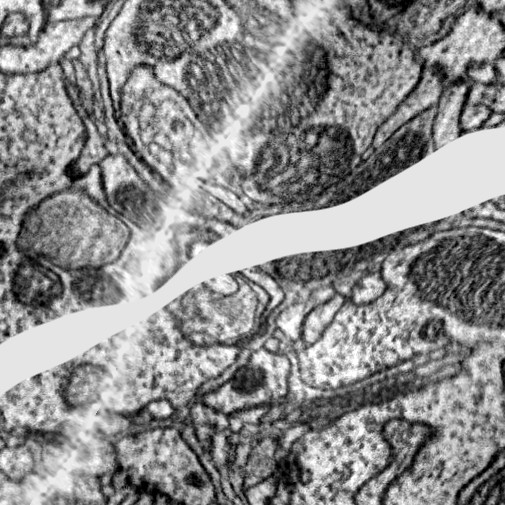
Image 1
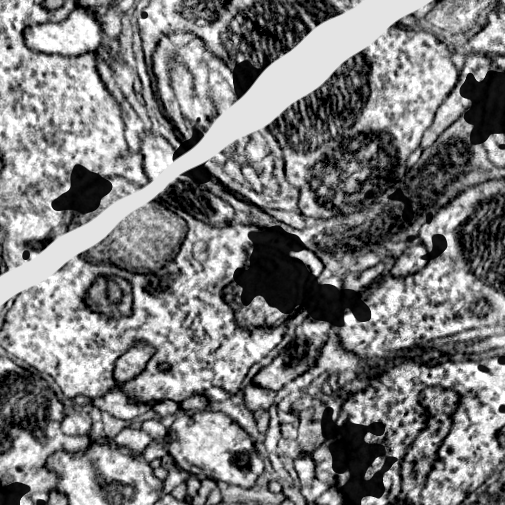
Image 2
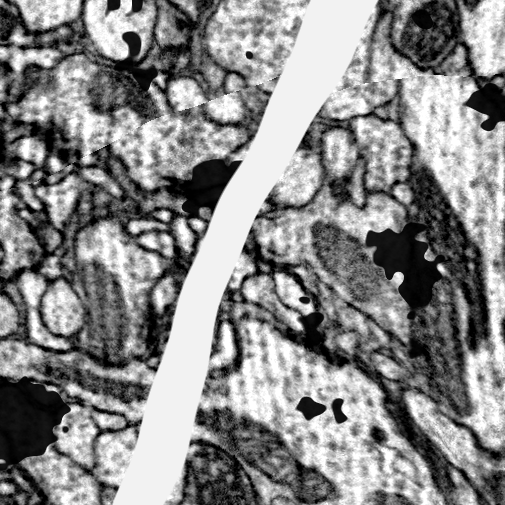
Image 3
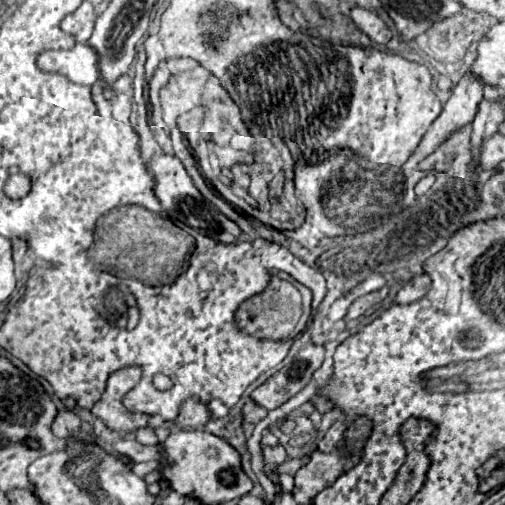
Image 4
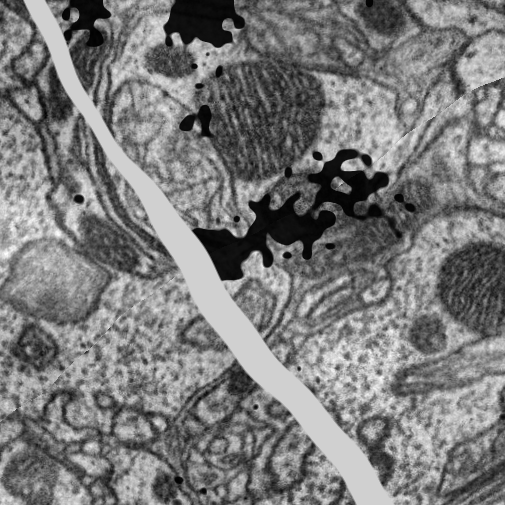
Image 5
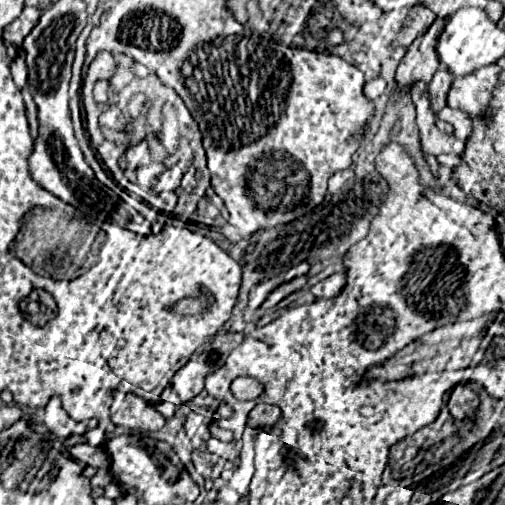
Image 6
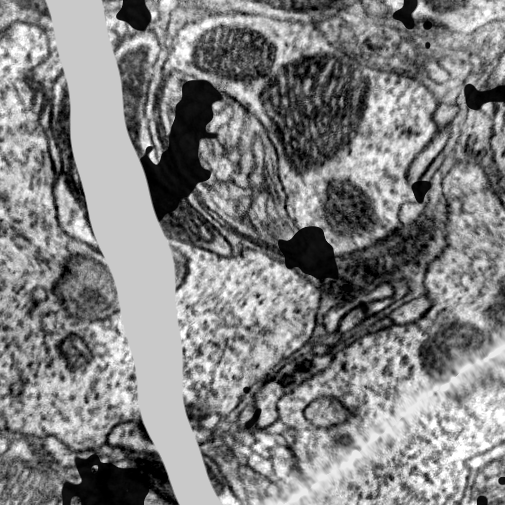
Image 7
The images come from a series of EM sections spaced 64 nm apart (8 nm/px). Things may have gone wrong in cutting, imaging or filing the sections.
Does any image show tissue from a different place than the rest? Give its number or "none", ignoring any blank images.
3

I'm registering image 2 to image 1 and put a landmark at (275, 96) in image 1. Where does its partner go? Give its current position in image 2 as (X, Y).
(325, 110)

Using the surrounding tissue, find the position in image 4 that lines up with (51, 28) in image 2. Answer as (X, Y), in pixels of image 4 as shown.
(60, 53)

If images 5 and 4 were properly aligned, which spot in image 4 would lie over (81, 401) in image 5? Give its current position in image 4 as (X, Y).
(141, 385)

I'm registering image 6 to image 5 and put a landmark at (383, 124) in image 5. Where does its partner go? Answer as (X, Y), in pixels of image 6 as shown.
(357, 102)

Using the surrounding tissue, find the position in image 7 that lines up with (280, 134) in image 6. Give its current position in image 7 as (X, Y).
(349, 161)

